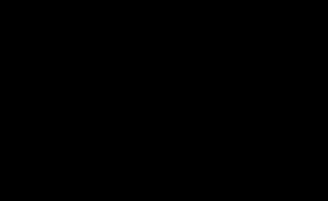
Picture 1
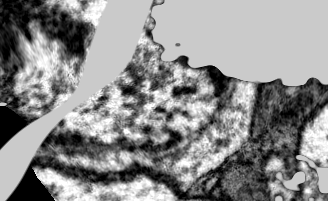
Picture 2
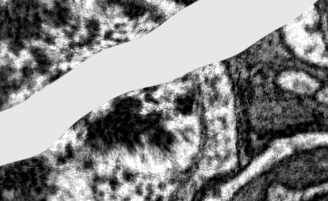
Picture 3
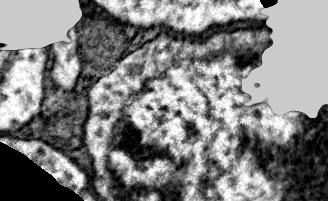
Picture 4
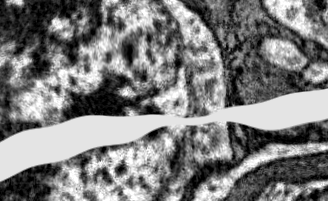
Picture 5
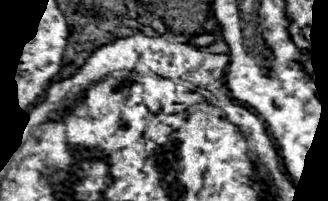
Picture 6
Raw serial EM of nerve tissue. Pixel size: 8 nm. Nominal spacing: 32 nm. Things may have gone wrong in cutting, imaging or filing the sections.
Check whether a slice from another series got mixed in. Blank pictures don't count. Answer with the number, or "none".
none

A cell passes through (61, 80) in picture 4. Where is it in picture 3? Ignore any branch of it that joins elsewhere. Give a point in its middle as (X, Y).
(295, 81)

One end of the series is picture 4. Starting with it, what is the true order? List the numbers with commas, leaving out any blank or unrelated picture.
4, 2, 6, 5, 3

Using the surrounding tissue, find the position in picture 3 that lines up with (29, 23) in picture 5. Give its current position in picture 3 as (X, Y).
(17, 23)

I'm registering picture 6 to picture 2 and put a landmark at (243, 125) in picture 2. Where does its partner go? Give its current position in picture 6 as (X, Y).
(132, 44)

